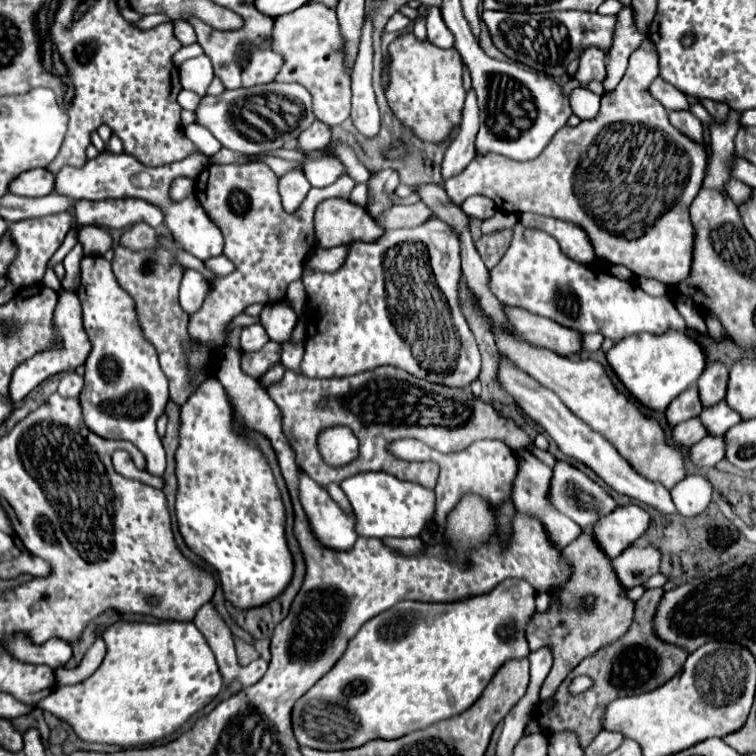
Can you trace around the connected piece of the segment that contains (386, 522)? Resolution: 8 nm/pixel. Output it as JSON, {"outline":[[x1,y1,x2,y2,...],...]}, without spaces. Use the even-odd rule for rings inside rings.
{"outline":[[361,472,351,478,345,478,341,484,353,510,357,514,357,534,373,538,407,538,419,536,427,520,435,512,435,494,433,490,421,488,419,484,401,482,395,476,389,478,385,472]]}

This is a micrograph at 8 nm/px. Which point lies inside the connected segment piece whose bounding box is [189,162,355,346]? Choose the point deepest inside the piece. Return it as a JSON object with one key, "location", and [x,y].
{"location":[268,245]}

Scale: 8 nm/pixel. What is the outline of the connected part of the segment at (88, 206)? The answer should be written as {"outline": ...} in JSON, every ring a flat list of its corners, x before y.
{"outline":[[125,198,125,200,81,200,75,204,75,218,77,224,95,224,105,228,125,228,135,222,147,222,153,228,163,226,163,212,161,208,139,200,139,198]]}

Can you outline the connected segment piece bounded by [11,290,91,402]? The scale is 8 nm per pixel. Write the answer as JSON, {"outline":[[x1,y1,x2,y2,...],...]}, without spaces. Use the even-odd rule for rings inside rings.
{"outline":[[67,290,59,292,59,302,57,302,57,308,55,308,55,324,57,324,63,348,53,350,53,352,41,352,41,354,33,356,31,360,27,360,27,362,23,362,21,366,15,368,13,378,11,378,11,398,13,398,13,402,21,402,35,386,39,386,49,376,55,376,55,374,61,374,61,372,67,372,67,370,75,370,77,366,85,364,85,360,91,352,91,342,89,342,89,336,87,336,85,326,83,326,81,302,79,302,75,292,67,292]]}

